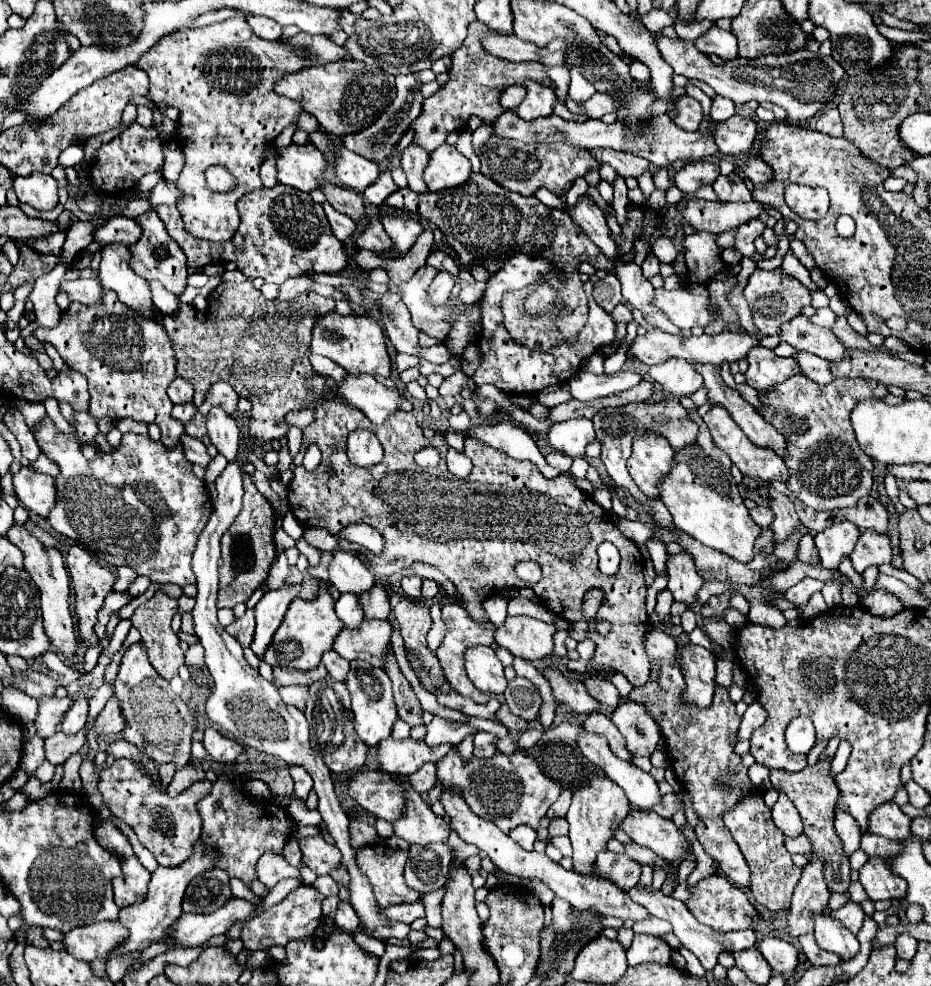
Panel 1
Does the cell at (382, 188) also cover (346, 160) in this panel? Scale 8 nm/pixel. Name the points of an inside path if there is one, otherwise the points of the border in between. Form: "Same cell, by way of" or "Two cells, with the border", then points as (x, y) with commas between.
Two cells, with the border (362, 194), (367, 187), (370, 187), (379, 179), (382, 172)

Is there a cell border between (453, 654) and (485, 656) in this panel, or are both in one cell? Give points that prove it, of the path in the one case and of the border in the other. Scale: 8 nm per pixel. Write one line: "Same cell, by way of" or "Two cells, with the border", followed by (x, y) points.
Two cells, with the border (491, 646), (477, 645), (469, 647), (465, 651), (465, 669), (473, 685), (479, 691), (492, 696)

